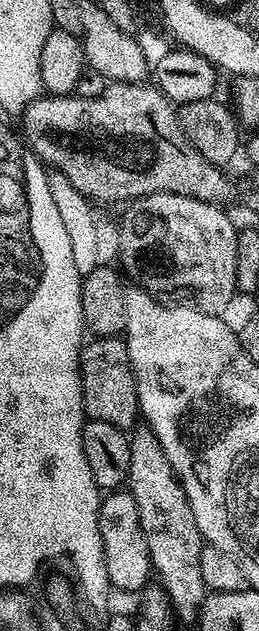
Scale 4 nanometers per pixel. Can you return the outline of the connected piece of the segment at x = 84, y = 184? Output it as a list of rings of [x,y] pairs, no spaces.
[[[146,82],[111,83],[101,97],[92,99],[83,99],[74,93],[37,98],[21,112],[22,138],[36,159],[63,173],[88,201],[123,205],[145,195],[169,193],[227,205],[235,195],[227,171],[222,166],[210,164],[192,145],[183,130],[176,104],[168,100],[158,86],[147,86]]]

